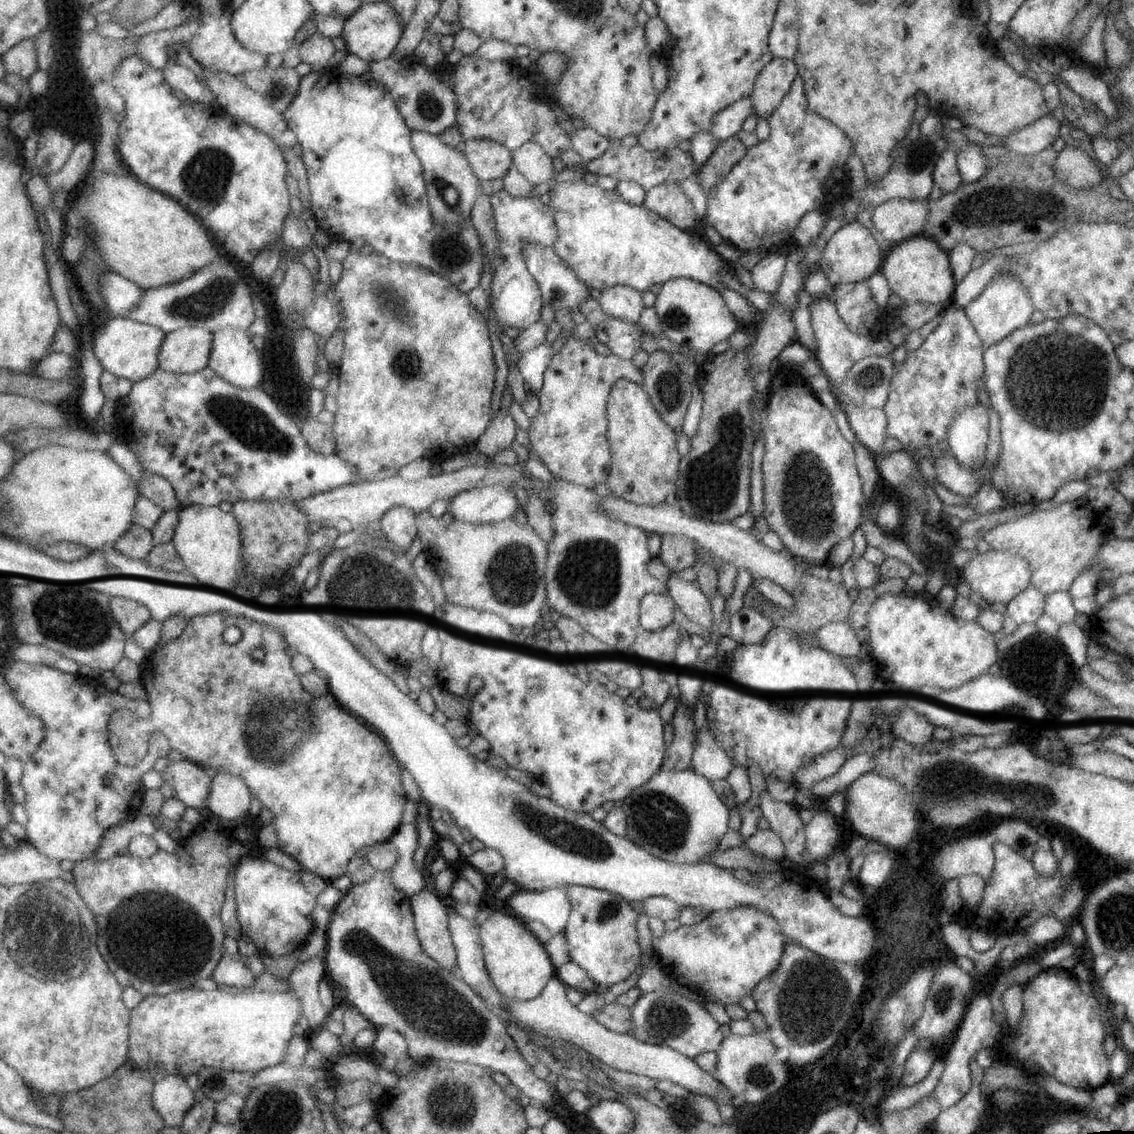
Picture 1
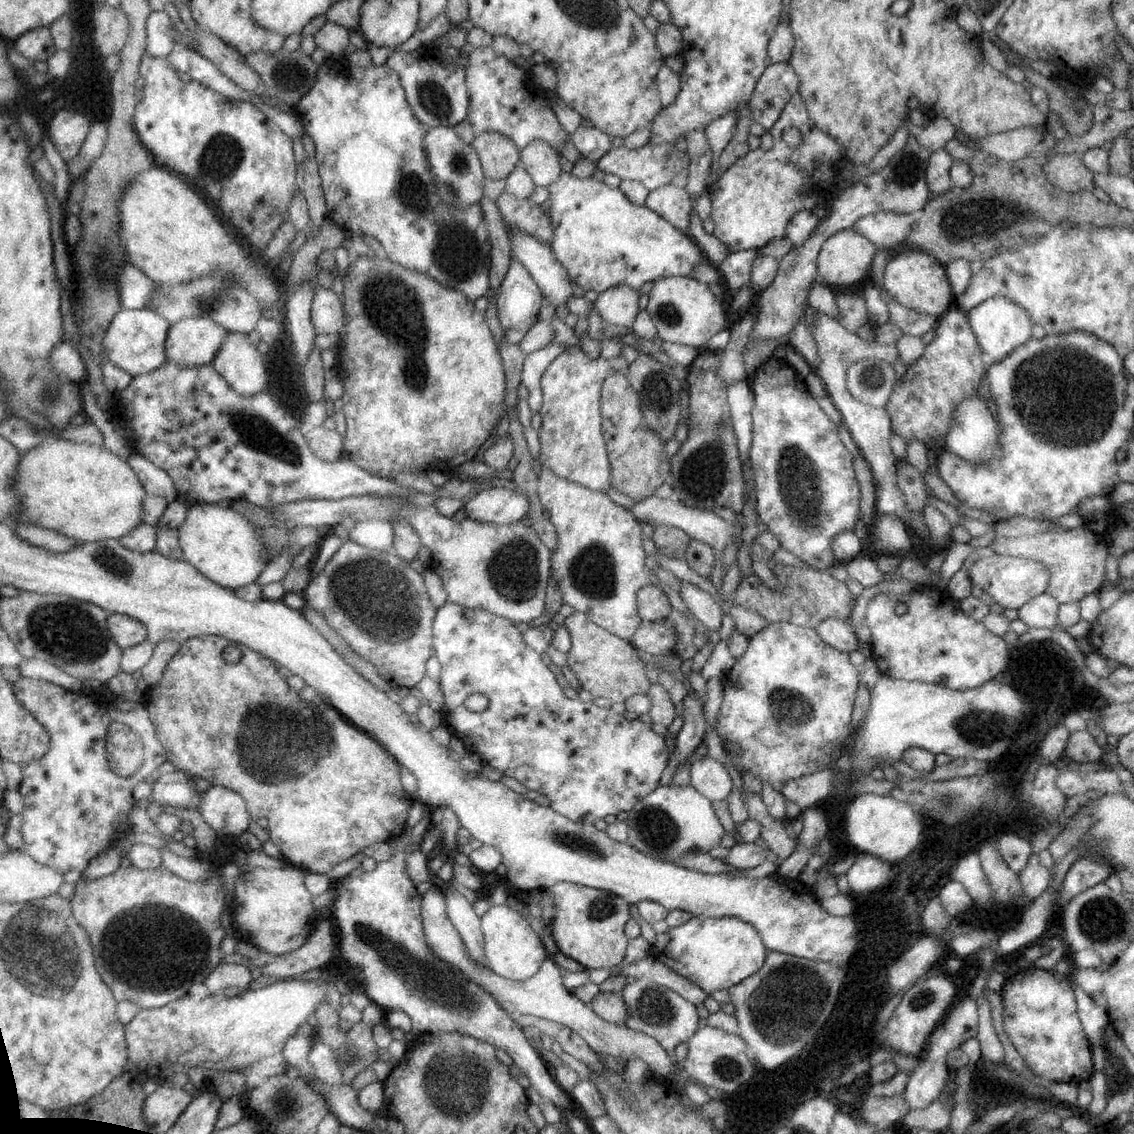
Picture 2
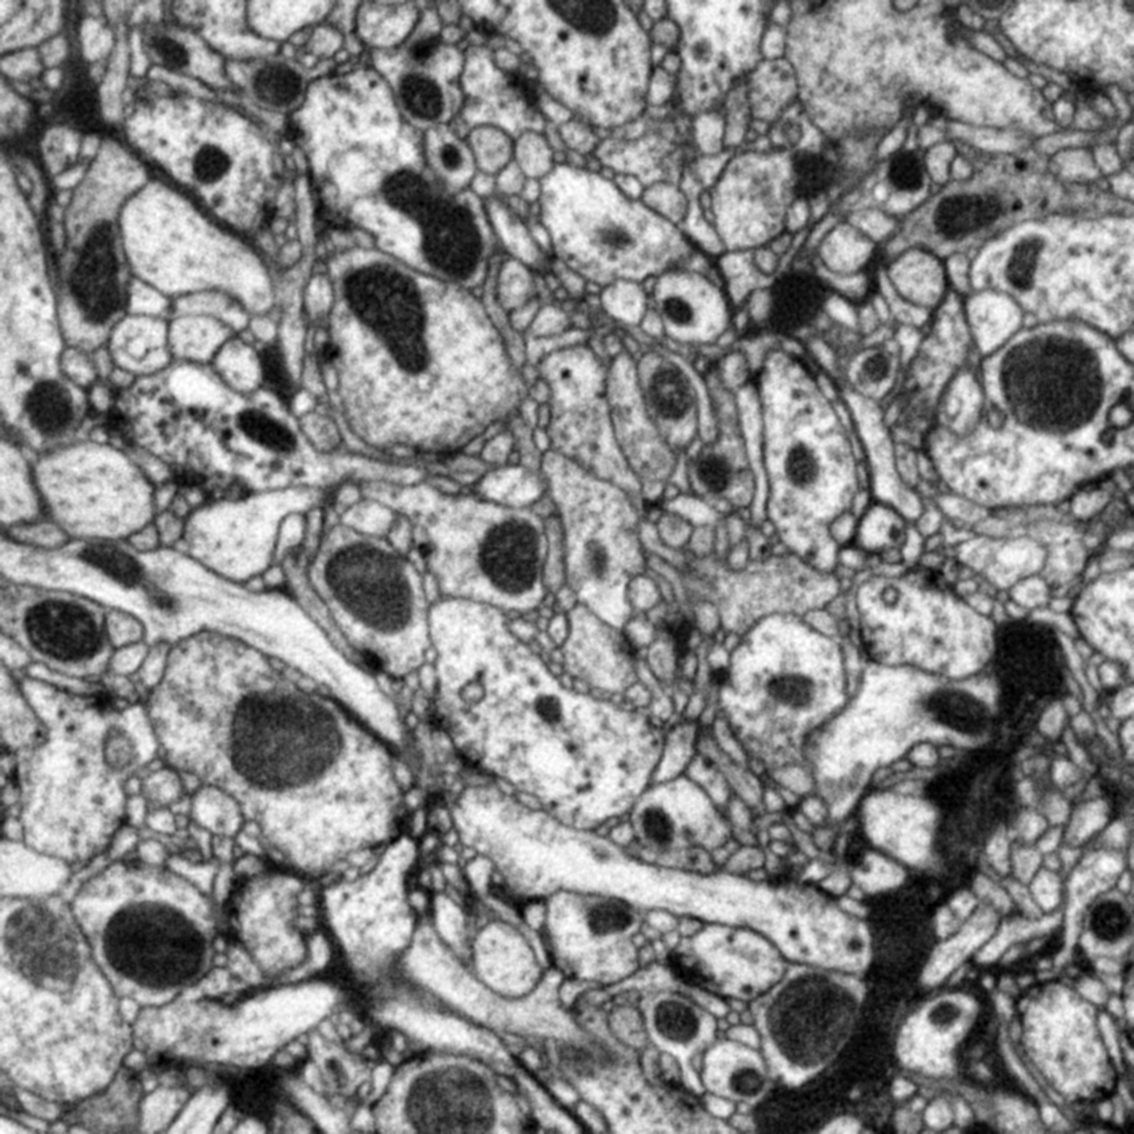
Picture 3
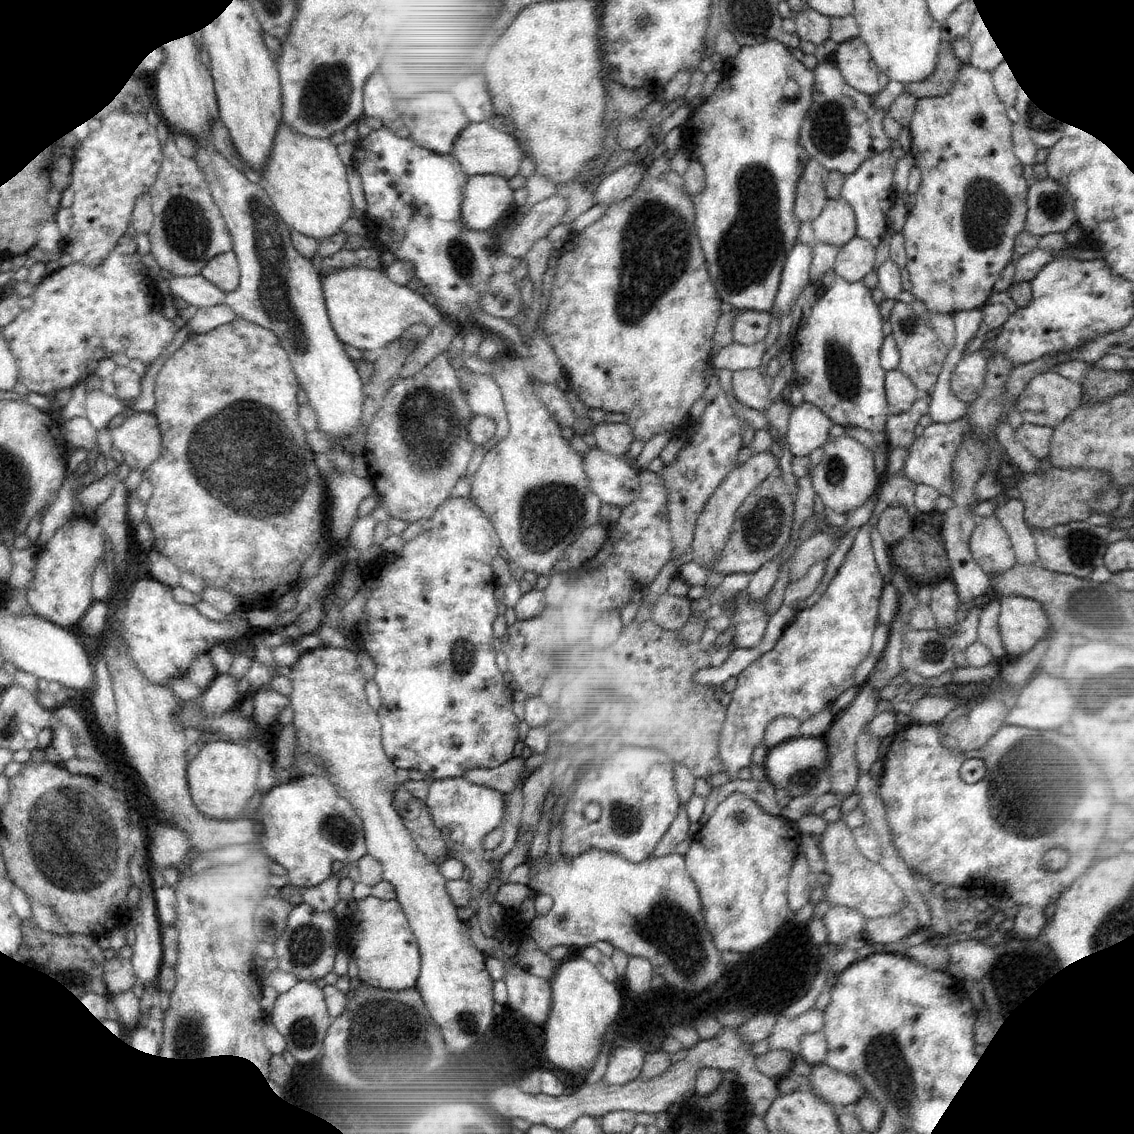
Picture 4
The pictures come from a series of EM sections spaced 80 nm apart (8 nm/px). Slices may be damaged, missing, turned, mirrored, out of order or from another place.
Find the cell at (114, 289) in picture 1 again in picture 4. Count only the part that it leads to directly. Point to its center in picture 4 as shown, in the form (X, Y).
(470, 92)

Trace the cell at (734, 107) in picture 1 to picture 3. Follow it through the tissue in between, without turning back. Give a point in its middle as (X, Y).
(709, 129)

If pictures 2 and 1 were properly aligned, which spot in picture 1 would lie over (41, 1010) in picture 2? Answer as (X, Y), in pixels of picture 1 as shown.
(46, 997)

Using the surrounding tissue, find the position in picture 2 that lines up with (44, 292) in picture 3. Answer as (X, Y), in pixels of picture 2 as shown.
(48, 284)

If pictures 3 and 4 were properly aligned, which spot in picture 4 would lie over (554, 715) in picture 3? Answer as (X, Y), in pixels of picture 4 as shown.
(463, 663)

